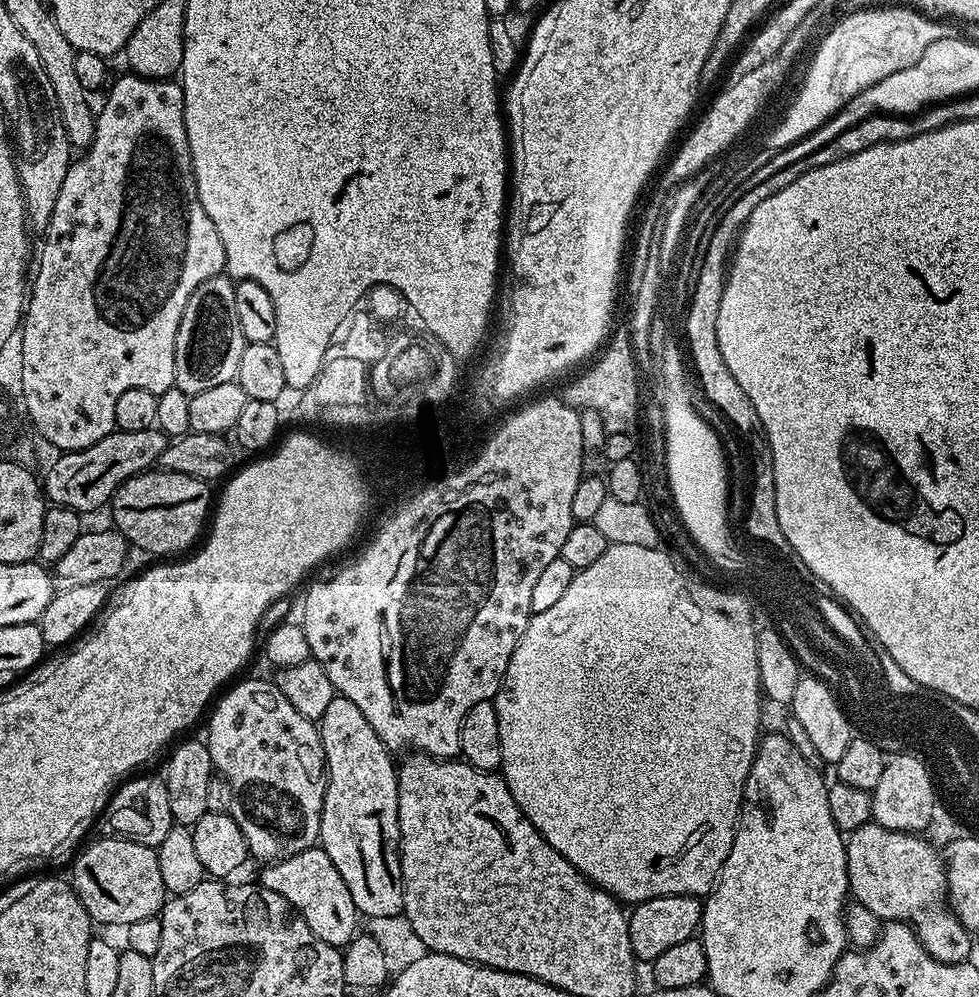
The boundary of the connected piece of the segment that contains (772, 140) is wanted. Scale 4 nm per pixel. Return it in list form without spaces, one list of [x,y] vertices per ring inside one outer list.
[[[909,7],[849,11],[846,22],[836,28],[816,57],[811,76],[807,84],[803,84],[804,92],[800,93],[796,106],[789,112],[788,120],[780,118],[777,128],[769,134],[767,147],[775,150],[788,148],[806,138],[831,116],[841,112],[855,96],[862,94],[862,90],[882,82],[882,78],[890,78],[890,74],[898,74],[898,70],[914,66],[931,44],[949,39],[948,28],[947,23],[914,12]]]

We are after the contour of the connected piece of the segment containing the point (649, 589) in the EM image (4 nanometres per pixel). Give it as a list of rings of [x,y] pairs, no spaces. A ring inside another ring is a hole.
[[[609,543],[606,554],[598,558],[591,566],[579,569],[573,575],[570,586],[562,593],[562,599],[555,606],[550,606],[550,610],[542,610],[535,613],[530,618],[518,646],[514,646],[514,654],[510,658],[510,666],[506,666],[504,680],[500,684],[499,690],[494,697],[494,703],[498,710],[498,734],[502,742],[502,758],[500,759],[499,771],[504,777],[506,786],[510,794],[514,794],[514,802],[530,818],[530,822],[566,858],[576,867],[581,874],[587,876],[589,880],[598,888],[603,888],[610,895],[628,906],[635,906],[644,900],[653,900],[659,896],[694,896],[697,898],[707,897],[708,893],[716,887],[722,866],[730,854],[730,846],[736,837],[736,824],[740,820],[740,807],[745,804],[744,783],[750,774],[750,766],[756,757],[756,745],[762,739],[760,732],[760,675],[758,674],[758,654],[756,653],[756,631],[752,621],[753,605],[747,595],[741,595],[739,591],[733,596],[724,596],[724,592],[712,592],[712,588],[696,588],[696,584],[688,584],[684,576],[676,573],[673,563],[665,556],[657,554],[654,549],[638,545],[618,545]]]

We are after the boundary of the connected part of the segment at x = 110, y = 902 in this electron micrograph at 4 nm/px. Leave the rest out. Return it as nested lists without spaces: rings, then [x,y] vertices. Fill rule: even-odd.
[[[112,839],[96,840],[89,848],[81,847],[71,861],[70,883],[82,906],[97,925],[127,926],[157,915],[164,907],[166,893],[155,847],[133,840]]]

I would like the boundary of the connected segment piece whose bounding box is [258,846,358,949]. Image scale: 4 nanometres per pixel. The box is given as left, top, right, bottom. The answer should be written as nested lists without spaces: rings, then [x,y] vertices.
[[[307,848],[285,860],[269,863],[265,868],[268,869],[258,877],[259,883],[282,894],[282,898],[286,898],[286,902],[290,902],[290,906],[304,919],[306,926],[322,938],[322,942],[343,949],[357,935],[358,913],[354,898],[350,898],[350,890],[346,882],[342,882],[342,874],[338,874],[334,862],[330,862],[323,848]]]

